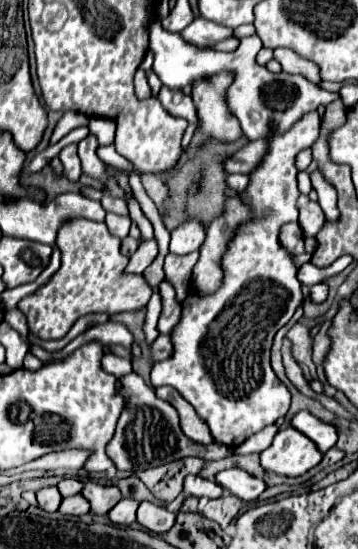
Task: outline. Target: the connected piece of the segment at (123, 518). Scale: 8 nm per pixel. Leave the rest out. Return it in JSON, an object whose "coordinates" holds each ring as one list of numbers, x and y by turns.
{"coordinates":[[123,498,119,500,111,510,109,510,109,520,113,524,121,524,121,526,129,526,135,522,135,512,137,512,139,502,137,500,129,500]]}

